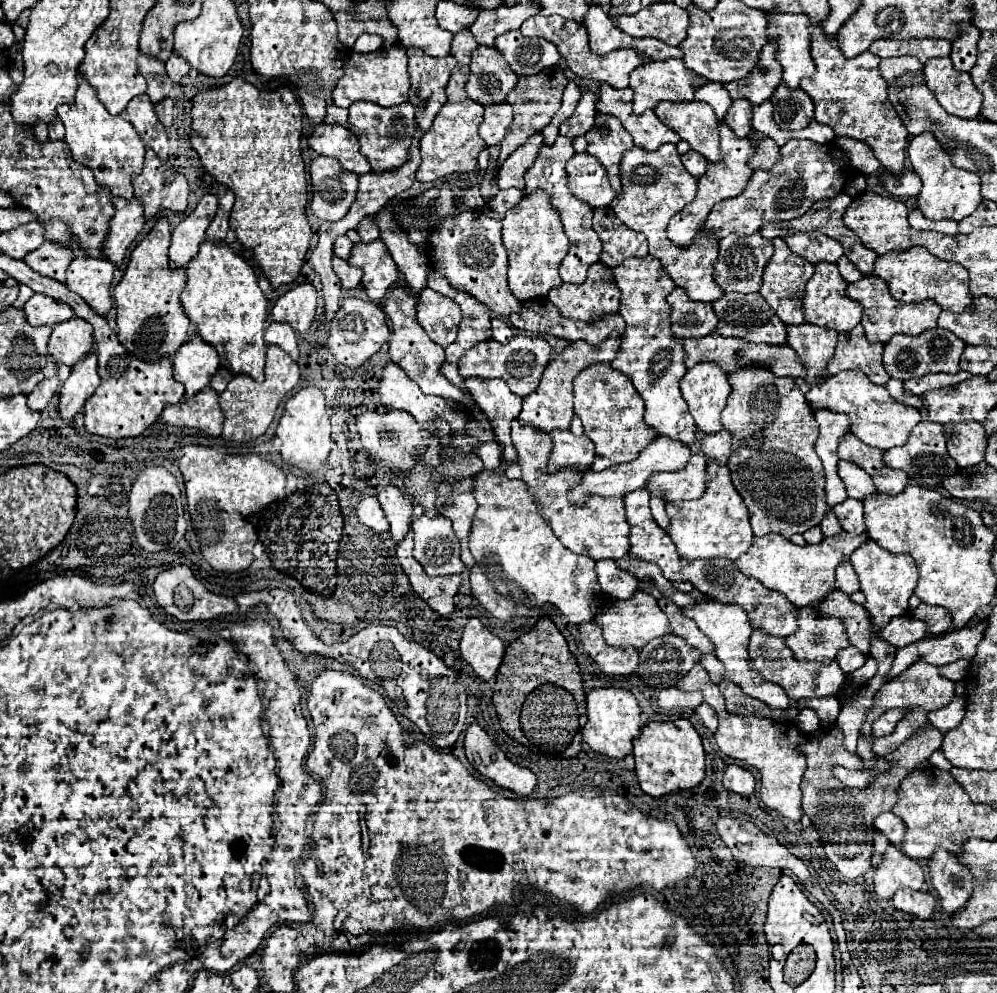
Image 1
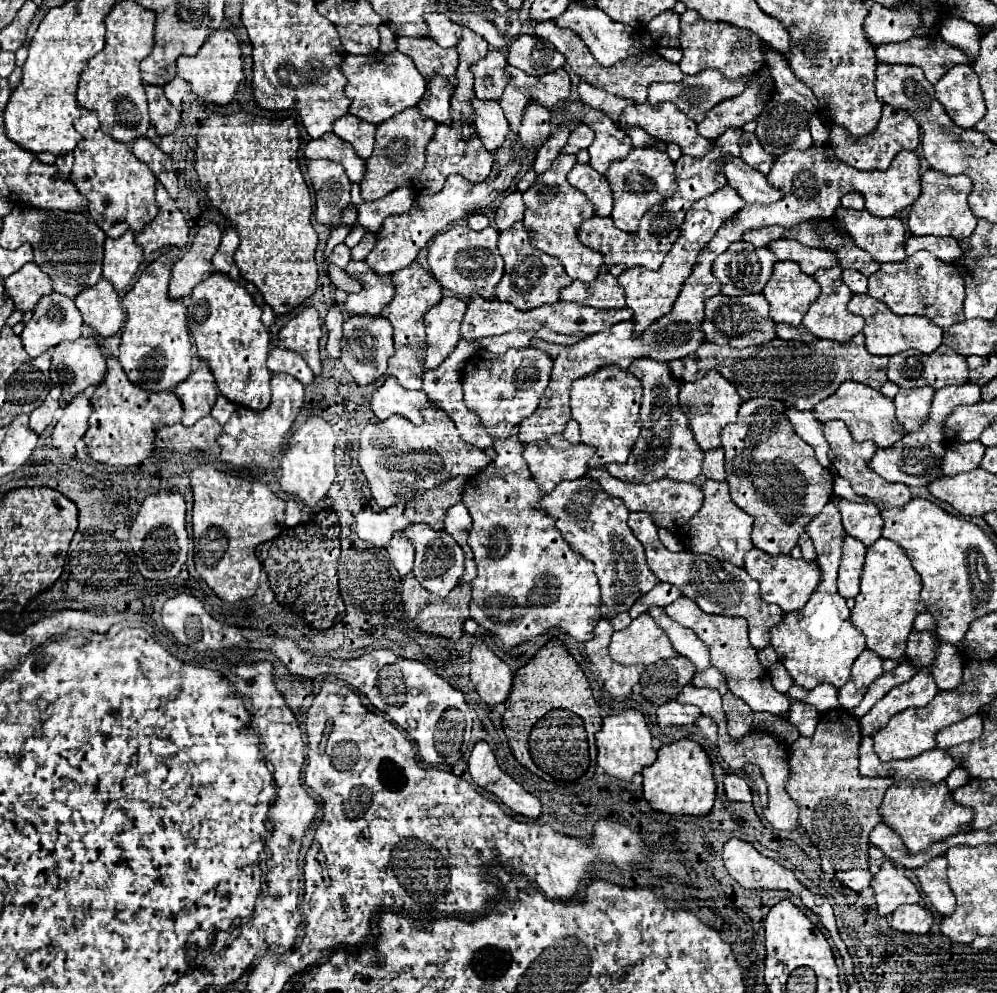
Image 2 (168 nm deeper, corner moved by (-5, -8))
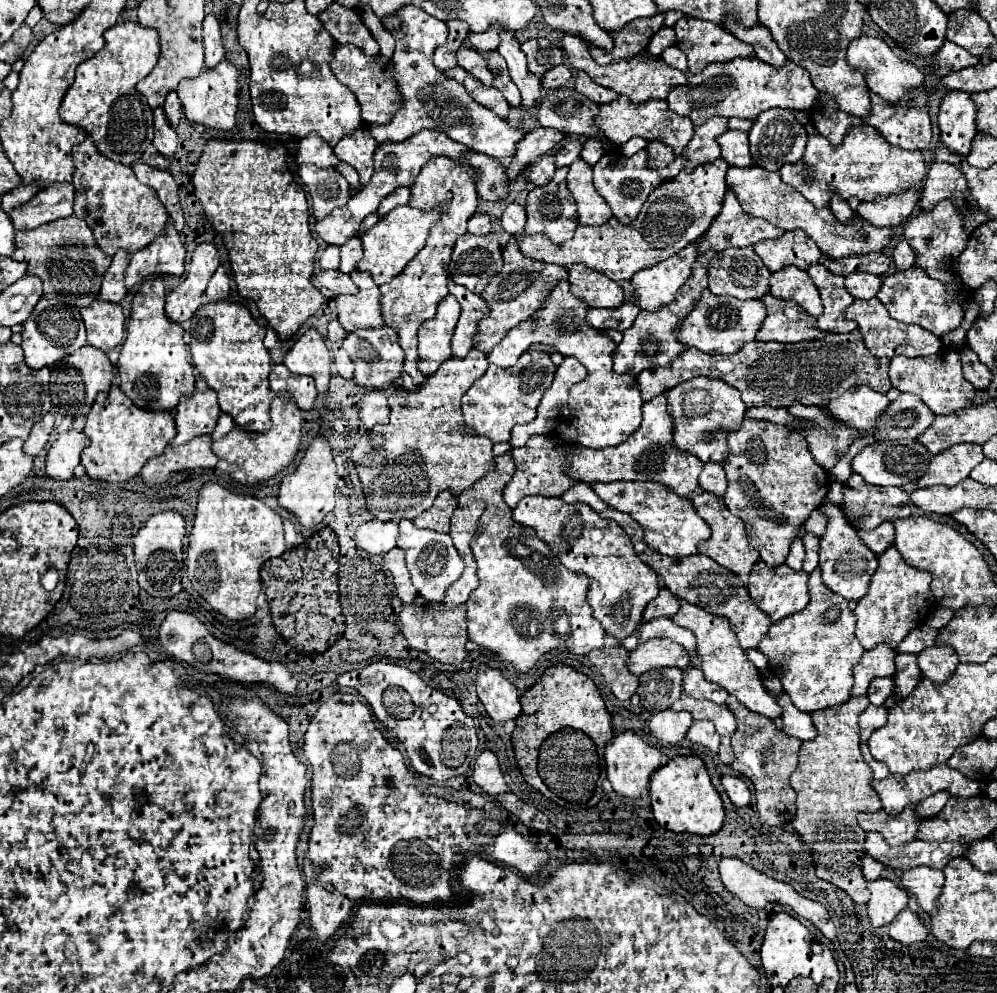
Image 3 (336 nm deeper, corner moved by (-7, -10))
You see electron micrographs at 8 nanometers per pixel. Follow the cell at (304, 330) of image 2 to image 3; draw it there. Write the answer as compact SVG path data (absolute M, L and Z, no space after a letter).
M308 329L300 335L284 357L284 365L298 375L310 375L316 381L316 389L322 393L330 381L330 351L316 329Z

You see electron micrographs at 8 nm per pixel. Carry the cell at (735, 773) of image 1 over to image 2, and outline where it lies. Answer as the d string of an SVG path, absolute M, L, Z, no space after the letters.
M726 775L724 779L724 789L726 789L726 797L730 801L752 801L754 795L746 783L746 779L738 777L738 775Z

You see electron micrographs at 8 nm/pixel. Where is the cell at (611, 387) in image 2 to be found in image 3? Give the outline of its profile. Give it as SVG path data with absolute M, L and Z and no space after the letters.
M560 281L546 299L546 303L542 305L542 309L536 311L530 319L512 327L506 333L506 337L492 349L488 361L500 367L510 367L534 343L546 343L556 347L556 351L562 355L576 357L588 369L588 377L570 389L570 399L568 399L570 423L578 429L578 443L592 449L616 447L640 427L642 421L640 407L644 401L636 377L618 375L612 369L612 353L616 343L606 335L602 335L598 329L590 327L584 315L586 315L586 303L570 295L568 281Z

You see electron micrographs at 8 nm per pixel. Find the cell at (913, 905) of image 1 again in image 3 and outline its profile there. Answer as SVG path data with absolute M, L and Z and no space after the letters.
M908 907L896 915L896 919L890 923L888 927L888 935L896 941L900 941L902 945L910 945L910 943L916 943L916 941L924 941L926 935L928 935L928 929L924 927L922 919L910 911Z

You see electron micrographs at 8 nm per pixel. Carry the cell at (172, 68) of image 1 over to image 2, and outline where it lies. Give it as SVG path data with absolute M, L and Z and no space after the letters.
M174 77L168 85L164 85L164 95L174 107L180 107L184 95L188 95L188 93L190 93L190 85L184 83L180 77Z

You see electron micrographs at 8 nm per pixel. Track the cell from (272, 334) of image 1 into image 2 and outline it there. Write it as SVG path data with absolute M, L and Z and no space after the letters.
M274 347L270 351L268 369L270 369L270 373L288 373L288 375L296 377L302 385L310 385L314 381L314 373L312 373L312 369L308 369L306 361L298 353L288 351L284 347Z

